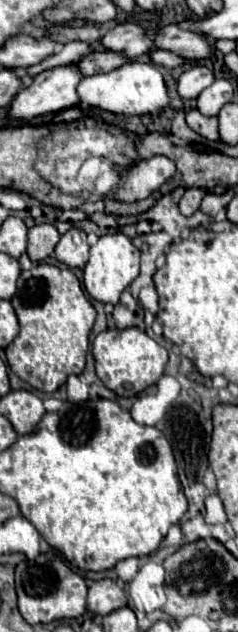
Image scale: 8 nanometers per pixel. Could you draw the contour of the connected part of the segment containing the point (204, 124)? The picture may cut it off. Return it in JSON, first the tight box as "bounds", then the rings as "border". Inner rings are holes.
{"bounds":[185,109,219,141],"border":[[[191,109],[191,111],[187,111],[185,121],[187,121],[187,125],[195,133],[203,135],[205,139],[211,139],[211,141],[217,141],[219,139],[219,133],[217,133],[217,117],[205,117],[197,109]]]}

